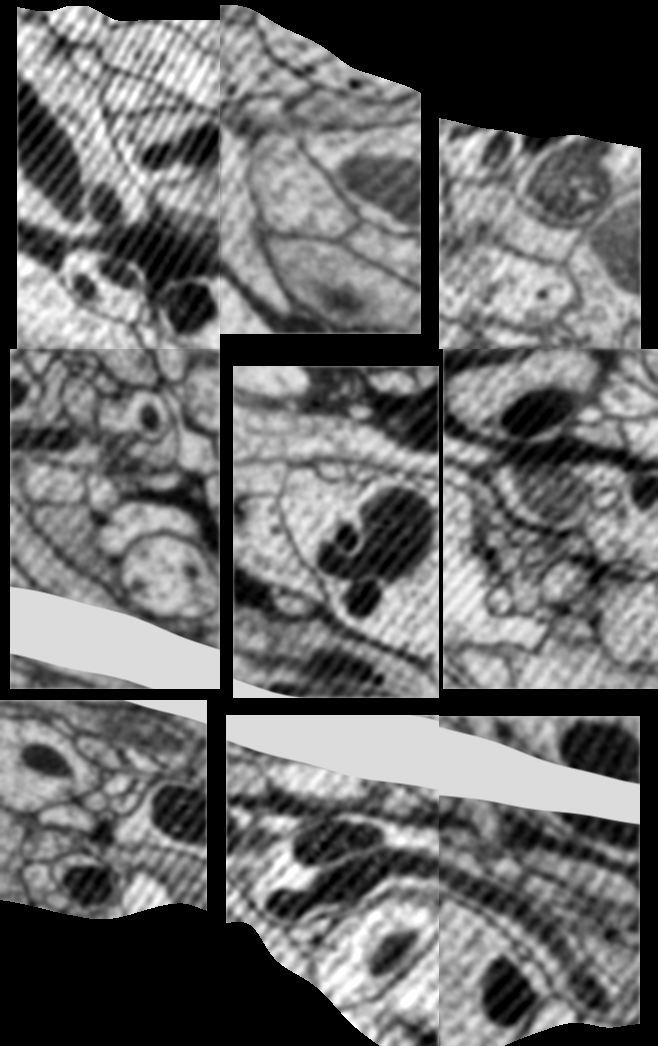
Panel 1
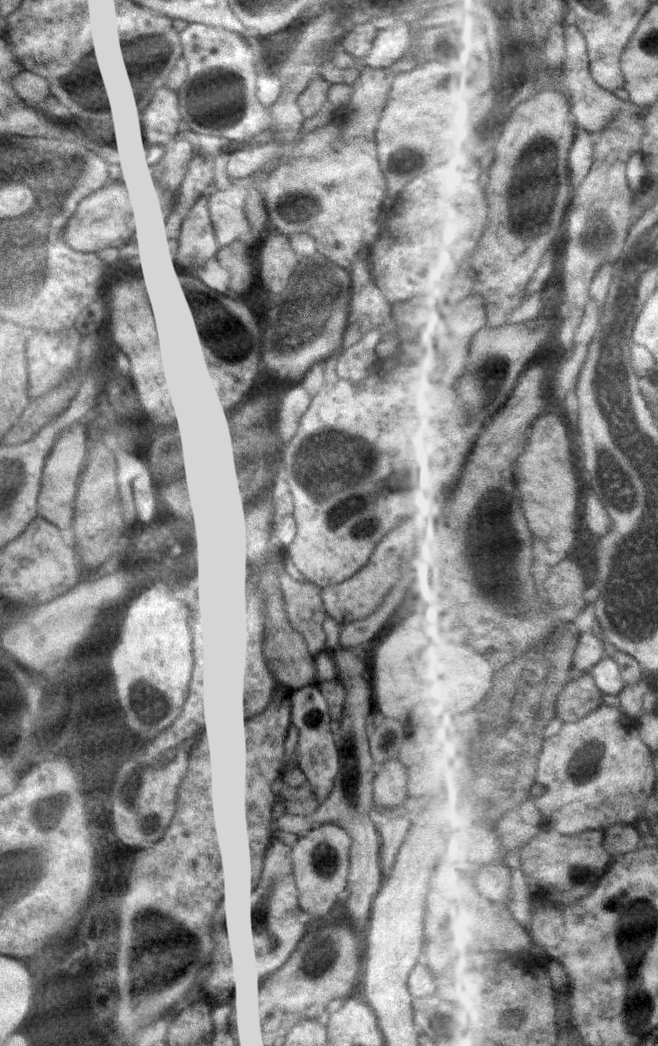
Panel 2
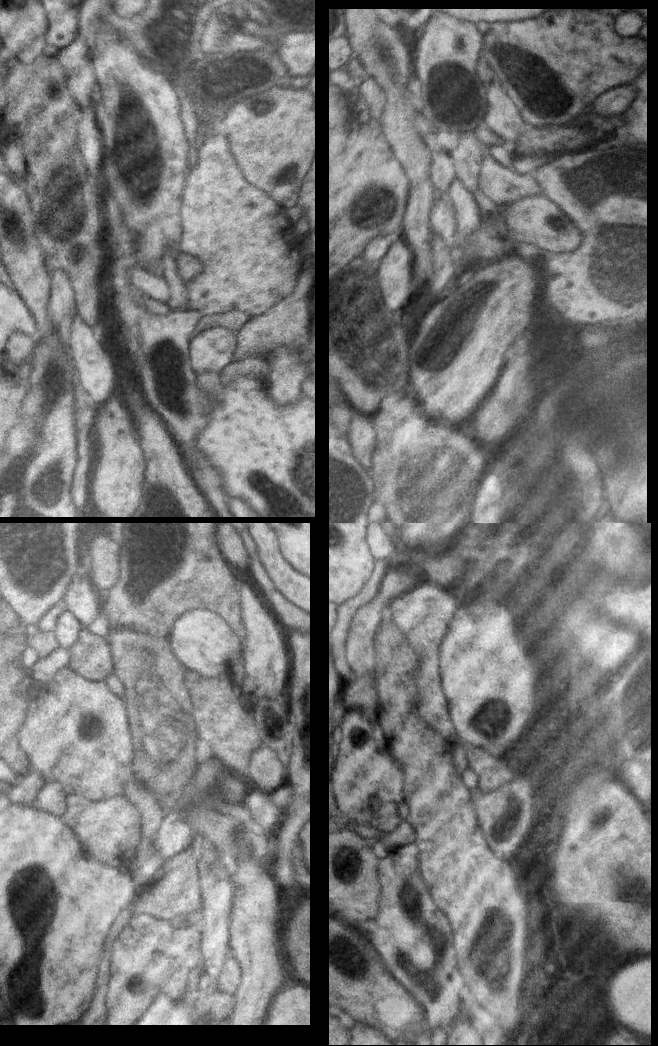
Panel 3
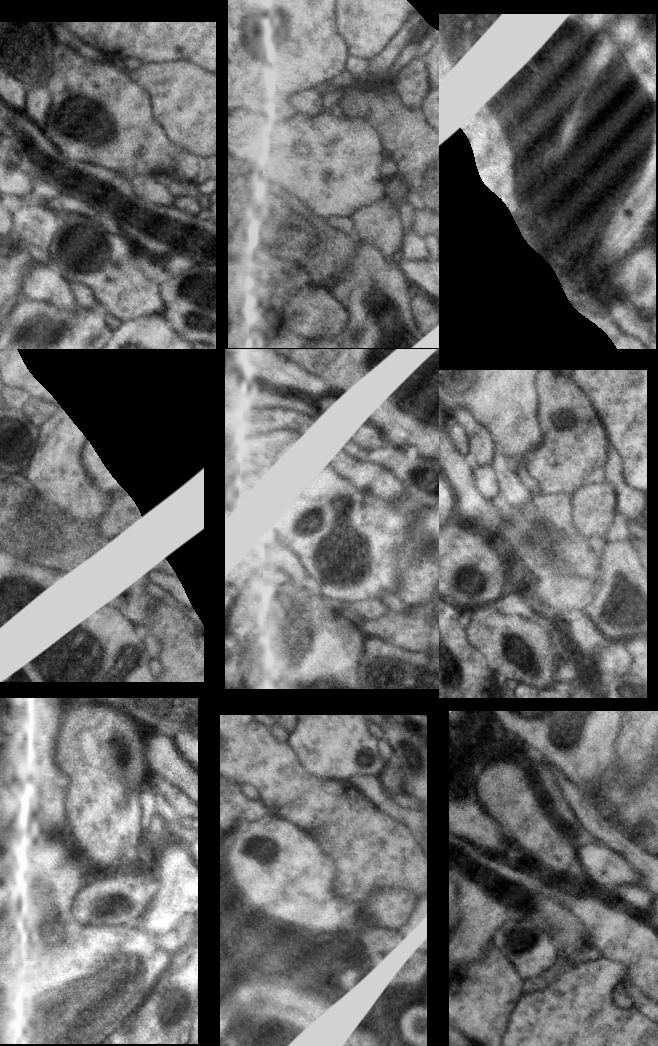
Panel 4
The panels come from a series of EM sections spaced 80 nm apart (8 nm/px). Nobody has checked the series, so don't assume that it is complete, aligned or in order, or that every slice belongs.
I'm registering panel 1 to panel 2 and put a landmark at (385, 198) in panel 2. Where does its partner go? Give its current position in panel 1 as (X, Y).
(642, 566)

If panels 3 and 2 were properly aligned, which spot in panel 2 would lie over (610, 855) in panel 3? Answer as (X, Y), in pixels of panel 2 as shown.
(23, 849)

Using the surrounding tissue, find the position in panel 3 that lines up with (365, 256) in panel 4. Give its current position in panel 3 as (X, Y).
(118, 645)

